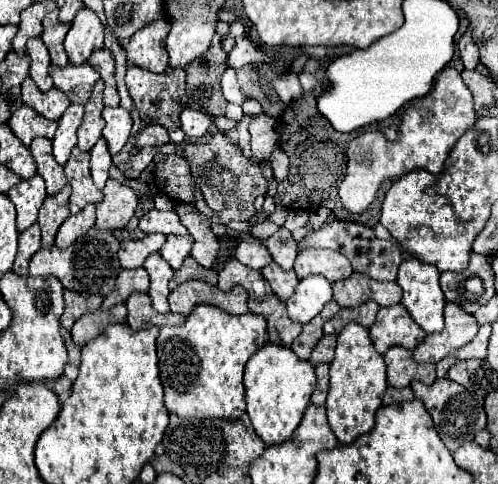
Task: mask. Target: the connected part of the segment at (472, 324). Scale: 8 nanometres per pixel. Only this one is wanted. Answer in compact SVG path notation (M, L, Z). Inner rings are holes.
M453 302L445 304L445 328L437 334L427 334L425 340L413 350L417 362L437 364L453 350L469 344L477 336L477 320Z

